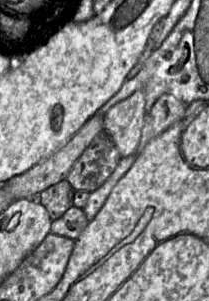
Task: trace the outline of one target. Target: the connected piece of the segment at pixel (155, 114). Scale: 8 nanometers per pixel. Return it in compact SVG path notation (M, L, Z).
M163 94L154 103L151 111L145 114L145 122L142 129L141 139L139 145L133 155L139 156L139 154L144 150L144 148L151 142L152 139L156 138L161 133L168 130L177 121L182 119L185 115L187 105L175 98L171 94Z

